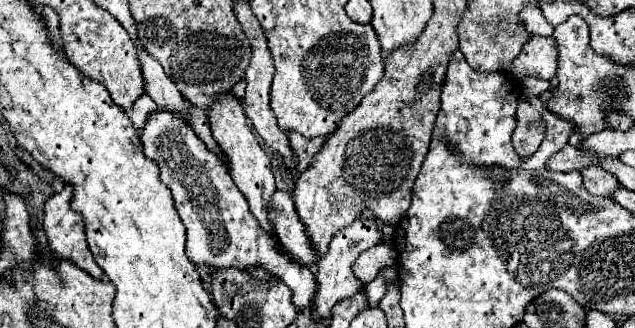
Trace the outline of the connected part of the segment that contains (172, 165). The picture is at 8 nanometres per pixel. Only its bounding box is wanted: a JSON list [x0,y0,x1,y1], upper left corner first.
[140,110,316,310]

